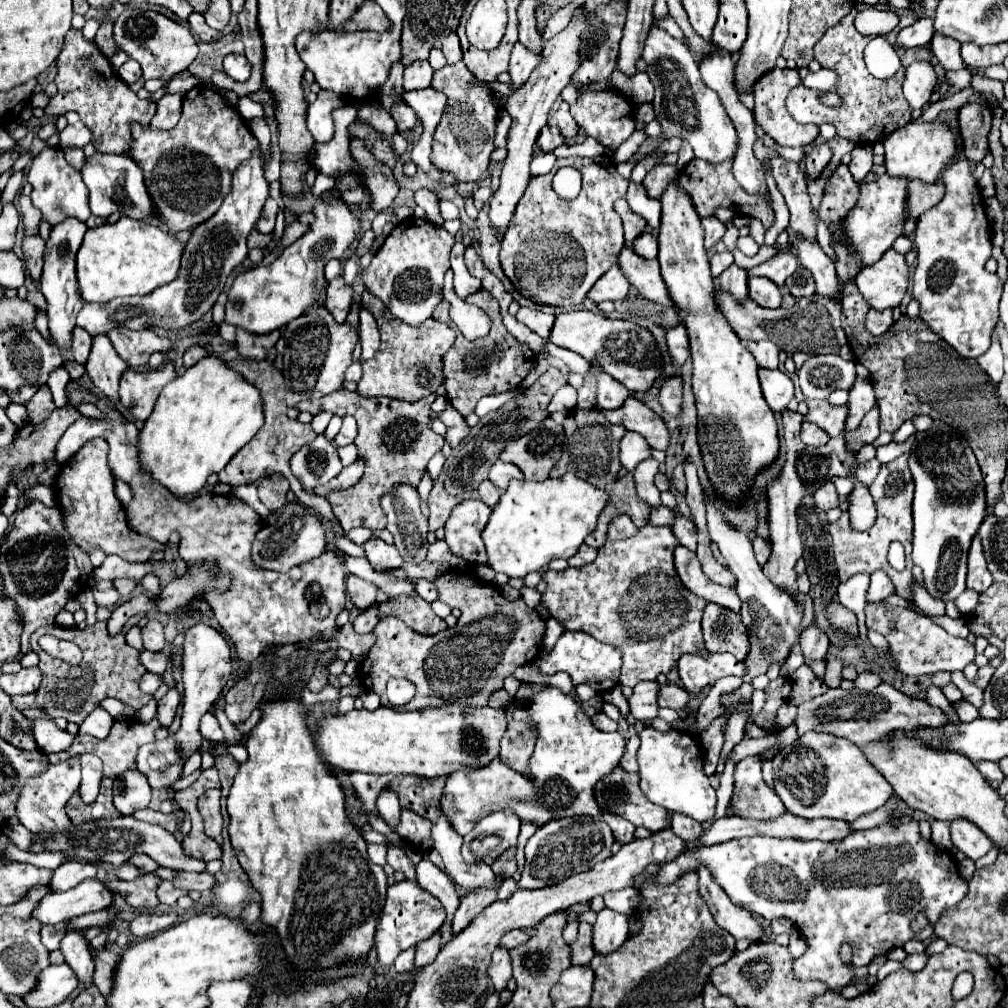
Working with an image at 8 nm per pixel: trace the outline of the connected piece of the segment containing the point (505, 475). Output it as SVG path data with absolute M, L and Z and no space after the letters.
M496 461L490 469L490 481L500 489L500 491L506 491L508 487L508 481L510 479L524 479L524 473L512 465L512 463L504 463L504 461Z

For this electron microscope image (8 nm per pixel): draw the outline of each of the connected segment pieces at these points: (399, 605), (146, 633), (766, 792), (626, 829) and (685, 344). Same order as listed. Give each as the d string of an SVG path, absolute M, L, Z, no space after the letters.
M418 593L380 603L380 611L382 611L380 617L394 615L394 617L402 619L414 631L420 631L424 635L434 635L434 633L446 629L444 619L436 617L430 603L426 603L422 597L418 597Z
M150 619L146 623L146 627L142 629L142 641L144 641L144 649L146 651L162 651L166 645L164 639L164 625L158 619Z
M756 755L736 763L734 809L738 817L776 819L786 811L780 797L764 783L760 767L762 763Z
M604 813L602 817L608 823L608 827L612 829L612 833L614 833L618 843L630 843L634 839L634 829L636 827L630 821L626 821L620 815L612 815L612 813Z
M680 323L676 327L672 327L666 335L668 339L668 349L670 349L670 355L674 359L674 365L680 367L686 357L690 357L690 341L688 341L688 331L686 331L686 325Z

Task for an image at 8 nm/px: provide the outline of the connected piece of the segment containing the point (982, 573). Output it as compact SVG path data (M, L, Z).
M974 535L970 551L968 551L968 589L974 589L974 591L982 593L990 585L992 585L992 575L986 569L982 543L980 543L980 537Z

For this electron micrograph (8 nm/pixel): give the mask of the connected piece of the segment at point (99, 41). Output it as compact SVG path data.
M104 21L96 33L96 45L100 51L104 51L104 55L110 59L116 51L116 45L112 43L112 21Z

